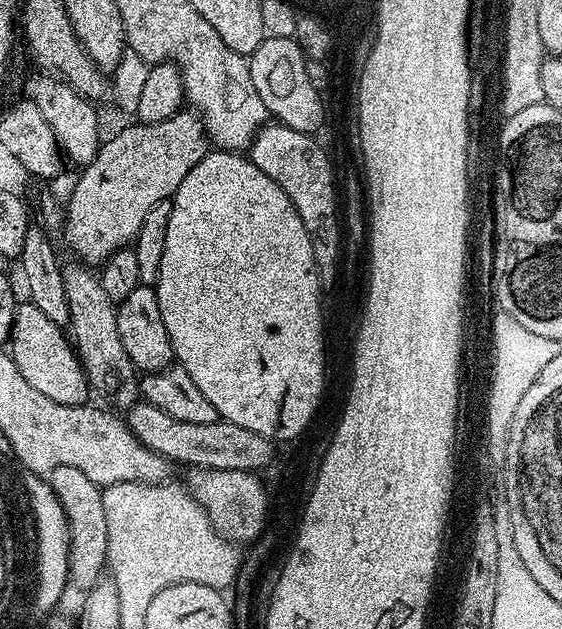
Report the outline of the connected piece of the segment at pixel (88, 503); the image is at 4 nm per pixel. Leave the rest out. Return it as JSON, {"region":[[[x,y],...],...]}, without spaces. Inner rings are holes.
{"region":[[[56,467],[48,475],[50,485],[55,491],[56,498],[63,504],[64,515],[67,516],[68,547],[67,571],[71,586],[88,591],[103,578],[106,567],[106,552],[108,551],[108,519],[104,519],[104,503],[102,489],[84,471],[77,467]]]}

